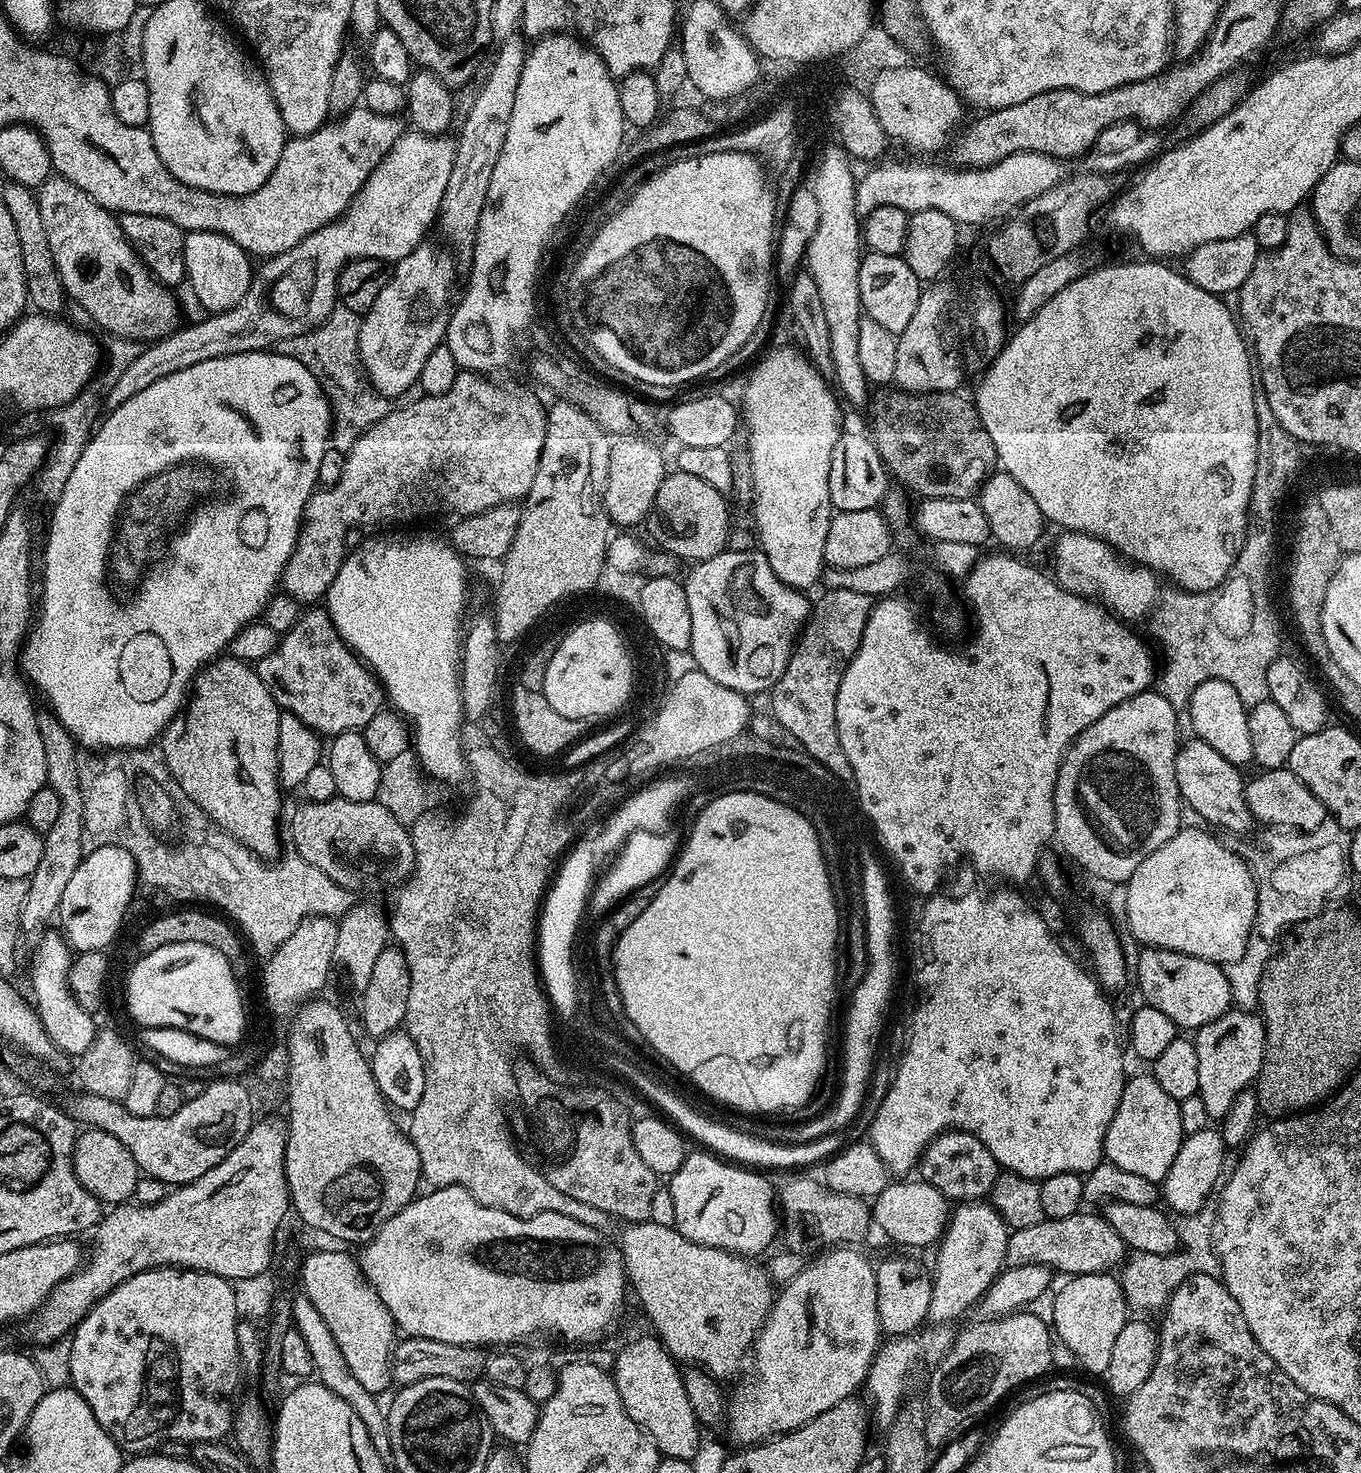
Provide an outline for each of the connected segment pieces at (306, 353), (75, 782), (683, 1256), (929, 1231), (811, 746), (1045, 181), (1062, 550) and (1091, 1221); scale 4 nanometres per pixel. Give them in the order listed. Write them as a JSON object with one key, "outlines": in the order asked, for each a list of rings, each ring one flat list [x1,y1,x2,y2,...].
{"outlines":[[[337,303,331,314,317,328,303,336,281,340,278,345,278,350,283,356,291,356,293,360,302,362,306,370,314,374,314,378,327,394,334,417,330,444,345,454,371,424,377,424,390,411,389,397,380,395,370,387,360,366,358,334,361,319,361,313]],[[51,714,41,717,39,724,39,734,42,737,42,747,45,749,47,768,47,787,52,788,59,798,58,822,50,826,48,832,43,833,44,853,42,862,38,862,38,870,27,879,29,893,26,894,24,908,18,915,20,919,20,932,36,932,40,934,45,931,48,919,57,915,62,894,66,891,66,885,70,883,70,878,74,875,74,870,78,870,80,861,85,855,82,852,82,828,83,810,86,796,81,784,80,772,78,770,78,746,72,736,62,726,60,721]],[[651,1219,644,1220,640,1224,628,1224,625,1229,625,1232,618,1237,620,1253,624,1256,624,1272,628,1275,631,1291,636,1291,636,1296,640,1299,640,1304,644,1307,644,1312,648,1315,649,1322,652,1323,653,1330,651,1329,651,1331,654,1333,655,1339,659,1340,665,1350,671,1354,672,1359,679,1362,681,1365,703,1368,704,1371,713,1378,734,1375,740,1368,740,1359,742,1359,747,1352,749,1355,750,1349,756,1343,756,1337,760,1334,760,1328,764,1325,765,1318,767,1318,769,1312,772,1311,774,1284,767,1271,765,1271,761,1265,759,1268,759,1266,756,1265,757,1261,755,1259,740,1256,737,1252,727,1252,721,1248,711,1248,710,1246,695,1244,687,1240,676,1227,658,1226]],[[900,1178,890,1182,871,1201,872,1218,875,1227,881,1228,896,1244,905,1244,908,1248,924,1248,927,1244,935,1245,948,1227,950,1215,949,1201,934,1186,919,1178]],[[827,590,820,601,815,601,810,612,810,619,800,633,796,647,792,650,792,656,788,659,786,670,776,687,771,689,772,715,794,734,799,747,805,748,810,754,816,753,824,764,835,769,840,776,852,775,850,761,846,759,846,750,842,750,842,742,838,742,838,726,836,725,836,707,838,706,838,686,842,686,842,674,848,663,854,658,858,646,862,642,862,634,866,630,866,622,872,613,873,597,866,594,857,594,855,590]],[[1041,152,1010,154,1010,158,1002,158,1002,162,985,168,884,163,869,167,872,169,857,179,856,210,861,217,871,216,875,208,898,206,898,210,906,210,910,214,922,210,942,210,942,214,950,214,950,218,960,226,988,224,991,220,999,221,1007,208,1019,209,1021,204,1046,194,1046,190,1066,176,1065,161]],[[1064,530,1059,535,1052,548,1050,572,1061,588,1103,604,1113,616,1125,622,1140,620,1153,611,1158,600,1157,573,1142,564,1129,562,1106,541,1085,532]],[[1082,1210,1068,1218,1045,1218,1034,1226,1013,1229,1007,1240,1005,1265,1009,1268,1046,1265,1057,1273,1064,1272,1066,1276,1117,1269,1124,1262,1128,1247,1103,1215,1088,1211,1092,1210]]]}

